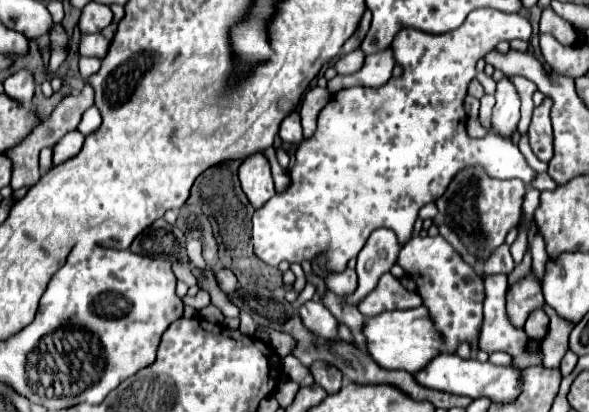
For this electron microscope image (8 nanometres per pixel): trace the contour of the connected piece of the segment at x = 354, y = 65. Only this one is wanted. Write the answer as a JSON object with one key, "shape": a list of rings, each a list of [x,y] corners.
{"shape":[[[354,50],[354,52],[346,54],[346,56],[342,56],[340,60],[336,60],[334,62],[334,68],[336,68],[338,74],[352,74],[352,72],[360,70],[362,64],[364,64],[362,50]]]}

